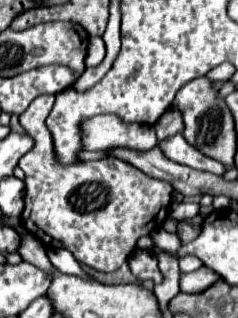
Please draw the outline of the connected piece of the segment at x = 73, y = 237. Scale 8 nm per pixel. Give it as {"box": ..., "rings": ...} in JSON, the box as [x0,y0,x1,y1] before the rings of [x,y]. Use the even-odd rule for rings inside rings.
{"box":[19,96,173,272],"rings":[[[39,96],[19,116],[21,126],[35,142],[19,160],[27,186],[23,226],[47,248],[67,248],[81,264],[99,272],[113,272],[133,254],[137,238],[149,236],[165,222],[173,186],[165,180],[151,178],[129,162],[113,156],[59,166],[53,156],[51,134],[45,126],[53,102],[55,96]],[[33,226],[37,232],[33,232]]]}

